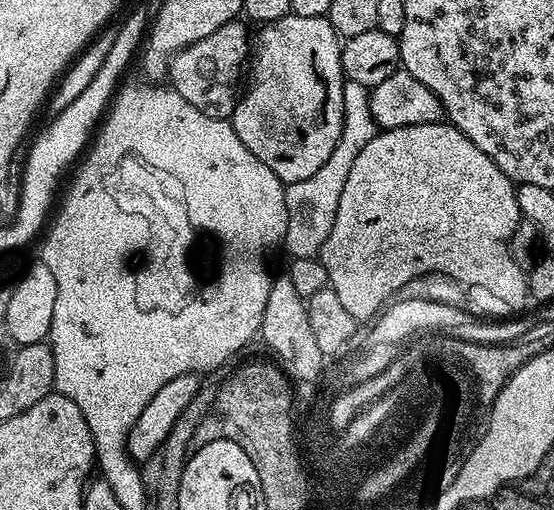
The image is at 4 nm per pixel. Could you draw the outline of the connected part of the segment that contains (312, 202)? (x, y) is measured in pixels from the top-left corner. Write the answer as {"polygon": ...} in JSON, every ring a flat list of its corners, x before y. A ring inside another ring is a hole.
{"polygon":[[345,81,342,92,342,132,334,144,334,152,314,176,306,180,287,183,284,187,286,196,286,232,282,243,283,249,289,250,292,258,314,258,326,244,326,236,330,236,330,228,334,228,334,216,338,212,338,200,342,200,342,188,346,188,346,180,350,176,350,168,358,152,374,140,378,127,370,112,369,87,357,82]]}

